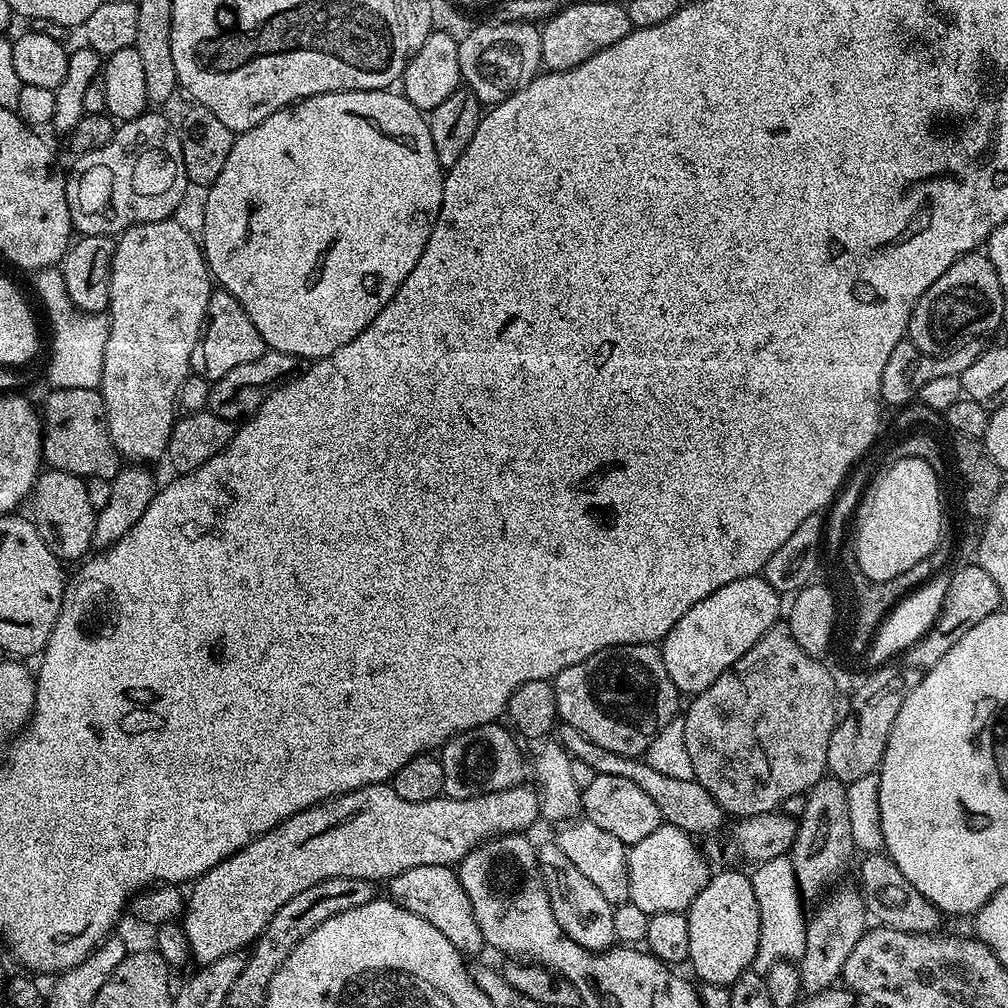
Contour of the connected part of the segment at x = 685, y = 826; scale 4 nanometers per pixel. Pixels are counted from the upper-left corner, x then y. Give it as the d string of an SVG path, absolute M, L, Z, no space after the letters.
M561 723L558 728L559 732L559 743L568 751L568 755L573 760L586 762L598 776L627 778L629 782L642 786L642 790L646 790L646 794L650 794L650 798L654 798L654 804L658 806L661 817L667 823L689 834L716 832L720 827L722 827L721 829L725 827L726 814L718 806L718 802L714 802L710 790L706 790L706 786L702 786L696 779L670 778L669 774L660 774L657 770L652 769L643 759L602 750L602 746L598 746L598 742L586 738L586 734L582 734L582 730L577 730L569 724Z

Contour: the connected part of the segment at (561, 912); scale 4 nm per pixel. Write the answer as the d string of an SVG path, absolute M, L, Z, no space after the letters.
M555 842L541 843L536 849L536 861L540 864L544 889L548 892L554 918L558 918L558 926L564 934L591 952L602 952L605 948L613 947L617 943L612 913L614 905L602 898L602 893L579 872L578 866L574 866L570 858L566 858L566 854L562 854Z

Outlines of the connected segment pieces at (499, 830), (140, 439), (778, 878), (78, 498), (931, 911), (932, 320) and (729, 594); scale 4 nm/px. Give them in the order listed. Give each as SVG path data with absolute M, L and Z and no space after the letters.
M521 782L514 788L498 790L497 792L482 794L474 798L450 798L441 794L435 796L430 802L406 802L406 798L398 798L398 794L387 783L371 784L353 792L345 792L343 796L334 796L330 800L325 800L322 804L315 804L313 808L295 812L290 819L283 820L274 830L262 834L254 842L250 842L242 850L235 852L233 856L228 856L222 862L218 862L218 866L214 866L207 874L191 885L192 893L190 891L187 893L186 907L182 917L182 925L186 938L189 940L191 959L193 961L196 959L195 963L203 966L213 964L218 958L222 958L231 952L240 952L247 949L256 943L256 939L262 934L262 930L266 930L270 918L274 918L276 911L286 902L290 902L290 898L294 898L294 894L302 894L302 890L310 890L310 886L314 886L323 880L329 880L330 878L362 878L363 880L373 882L379 882L379 880L388 882L391 881L392 877L402 874L402 870L410 870L414 866L459 865L466 854L470 854L478 845L484 843L485 840L491 840L494 836L527 833L529 831L527 828L535 820L539 821L541 815L540 793L535 787L527 788L526 785L527 783Z
M169 218L133 224L119 233L108 283L108 341L102 362L98 391L106 406L110 438L128 462L152 462L168 451L168 439L178 419L182 382L190 375L194 346L204 331L204 315L214 290L214 281L204 261L204 249L179 224Z
M788 856L770 858L770 862L755 865L751 878L760 915L760 937L754 968L755 971L763 974L779 960L799 962L803 959L806 950L808 920L806 912L804 916L806 904L800 895L796 872L791 868Z
M57 468L41 471L30 493L31 504L30 516L38 534L42 534L42 542L50 546L50 550L60 561L80 562L93 551L92 539L98 509L90 506L90 494L85 477L75 476Z
M883 851L870 852L863 857L864 861L860 864L860 884L858 883L858 891L860 897L864 900L864 906L868 910L868 915L877 925L884 925L894 930L913 932L914 934L935 933L936 928L942 920L942 913L937 910L922 894L918 894L918 890L914 890L914 886L910 886L910 882L906 882L906 874L902 874L902 870L898 870L896 863L891 860Z
M979 251L960 256L918 298L908 323L907 339L916 347L917 353L925 356L945 356L959 344L987 337L987 332L996 332L1004 320L1006 301L1002 298L1002 282L988 261Z
M757 574L726 582L726 586L714 590L714 594L702 598L702 602L690 606L662 641L670 682L674 682L681 694L706 690L781 619L780 600L781 593L776 592L763 575Z

